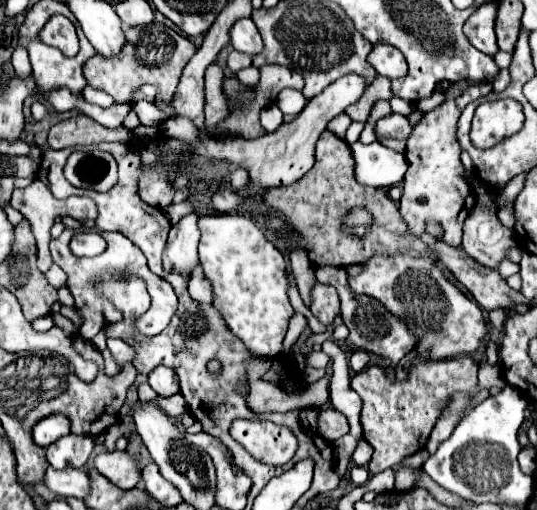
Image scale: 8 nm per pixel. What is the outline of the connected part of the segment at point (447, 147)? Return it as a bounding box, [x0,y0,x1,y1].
[399,82,493,246]

